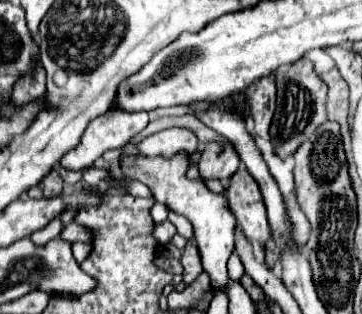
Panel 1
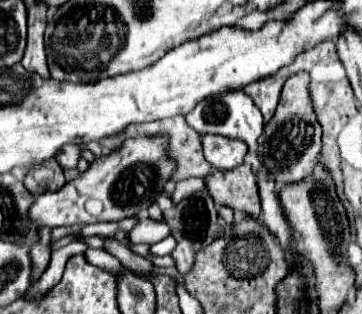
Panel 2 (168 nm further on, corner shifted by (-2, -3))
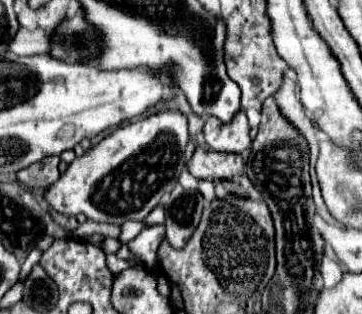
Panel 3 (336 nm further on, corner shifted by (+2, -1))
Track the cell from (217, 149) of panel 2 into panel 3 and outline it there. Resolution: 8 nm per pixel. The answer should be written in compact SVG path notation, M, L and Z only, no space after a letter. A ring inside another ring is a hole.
M245 111L235 115L235 121L223 125L217 117L209 117L205 123L205 143L223 153L243 153L251 145L249 137L249 123Z

